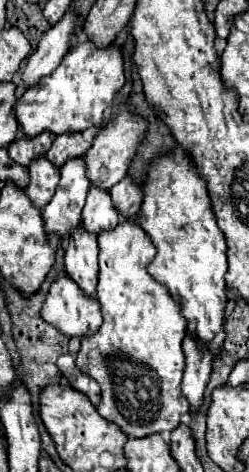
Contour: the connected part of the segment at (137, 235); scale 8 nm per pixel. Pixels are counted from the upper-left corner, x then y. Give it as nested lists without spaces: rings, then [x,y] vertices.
[[[123,220],[119,226],[115,226],[115,230],[99,234],[97,300],[101,302],[103,324],[95,334],[81,340],[81,348],[75,358],[77,366],[101,386],[101,404],[97,408],[99,414],[121,426],[127,436],[135,438],[173,430],[179,426],[181,416],[189,412],[189,402],[181,394],[181,378],[185,370],[185,354],[181,348],[185,338],[185,318],[169,292],[149,276],[147,264],[153,258],[155,246],[137,220]]]

